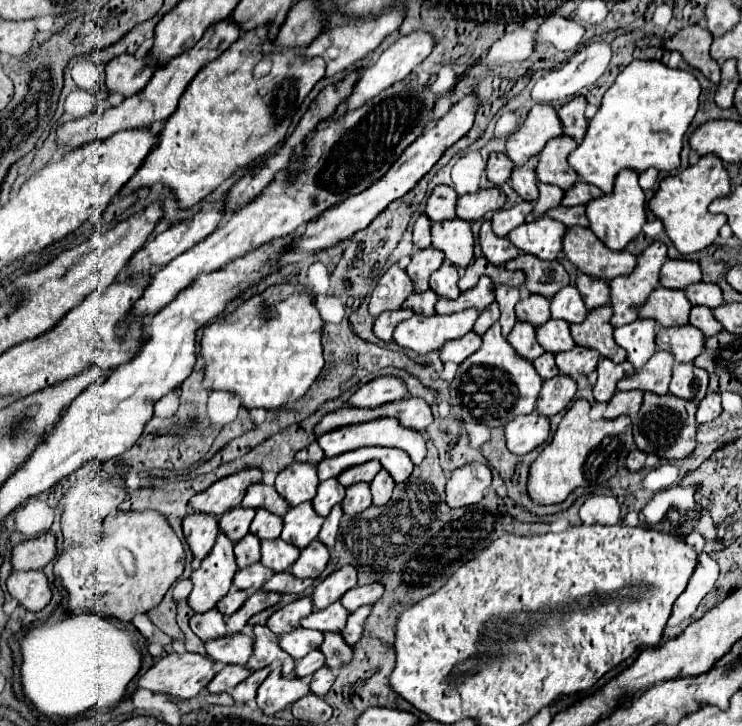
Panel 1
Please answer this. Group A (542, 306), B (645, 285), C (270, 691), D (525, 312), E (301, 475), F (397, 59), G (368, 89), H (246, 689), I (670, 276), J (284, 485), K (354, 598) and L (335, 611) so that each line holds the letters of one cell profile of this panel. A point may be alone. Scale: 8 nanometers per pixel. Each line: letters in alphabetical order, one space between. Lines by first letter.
A D
B
C
E J
F G
H
I
K
L

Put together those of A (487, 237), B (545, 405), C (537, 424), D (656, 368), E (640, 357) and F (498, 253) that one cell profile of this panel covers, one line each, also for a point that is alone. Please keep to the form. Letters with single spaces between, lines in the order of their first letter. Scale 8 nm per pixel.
A F
B
C
D
E

